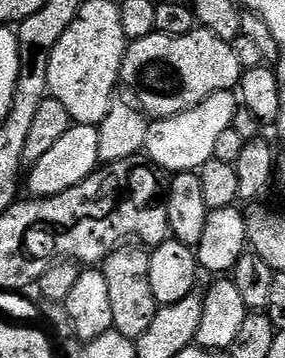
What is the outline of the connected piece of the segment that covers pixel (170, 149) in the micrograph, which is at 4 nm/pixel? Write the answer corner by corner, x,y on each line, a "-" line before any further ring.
222,91
205,97
196,107
173,117
165,117
148,122
143,151
152,159
160,172
195,173
199,168
215,158
216,140
225,130
232,128
234,115
237,112
237,95
235,91

